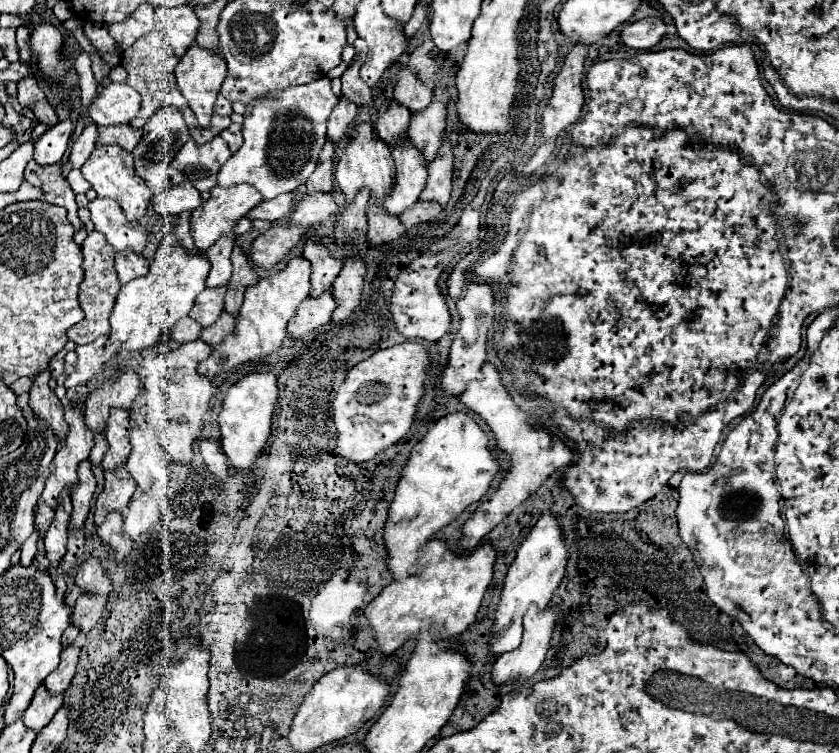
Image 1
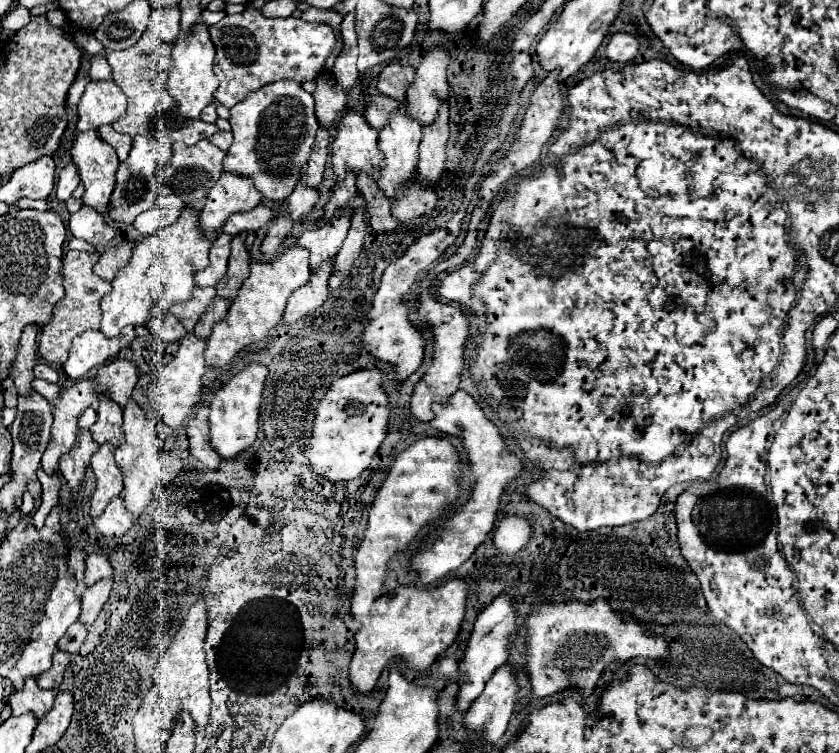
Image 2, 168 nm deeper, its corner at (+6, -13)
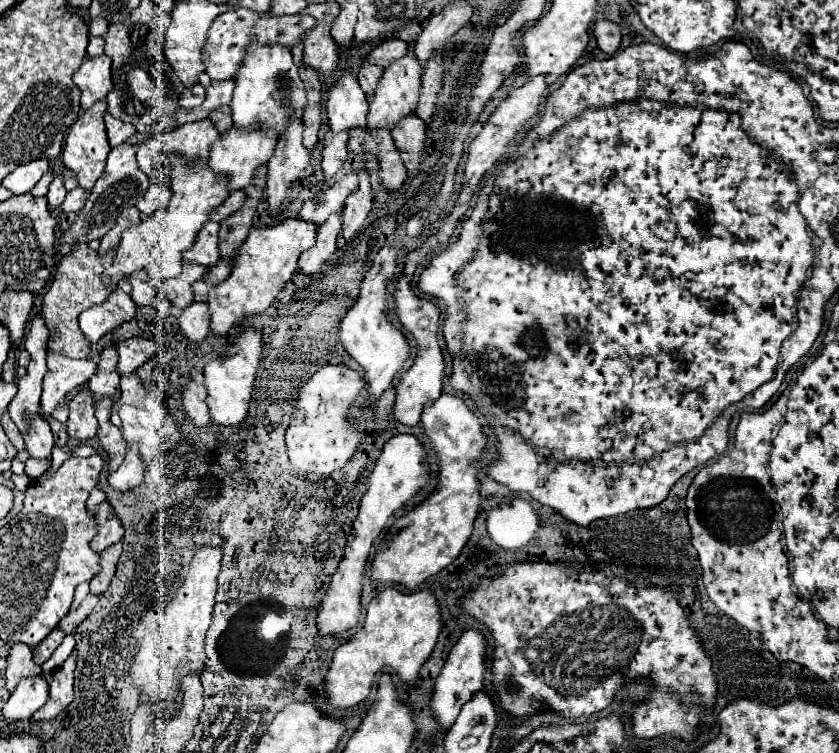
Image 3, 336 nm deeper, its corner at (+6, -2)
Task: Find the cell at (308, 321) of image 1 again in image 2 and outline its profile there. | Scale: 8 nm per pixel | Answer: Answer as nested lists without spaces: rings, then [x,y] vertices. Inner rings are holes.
[[[324,263],[316,273],[312,273],[310,281],[294,291],[288,299],[286,311],[284,311],[284,323],[294,325],[296,321],[314,317],[316,311],[324,305],[328,299],[328,277],[332,271],[332,263]]]

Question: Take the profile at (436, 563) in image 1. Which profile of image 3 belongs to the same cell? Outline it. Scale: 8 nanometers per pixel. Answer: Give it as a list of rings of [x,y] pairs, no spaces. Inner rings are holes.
[[[386,588],[370,604],[366,624],[348,640],[338,646],[330,662],[330,670],[324,678],[324,690],[328,704],[334,708],[350,708],[368,696],[374,674],[390,668],[392,674],[400,676],[406,684],[414,684],[420,666],[430,658],[432,648],[438,640],[442,622],[436,598],[428,590],[420,592],[398,592]]]

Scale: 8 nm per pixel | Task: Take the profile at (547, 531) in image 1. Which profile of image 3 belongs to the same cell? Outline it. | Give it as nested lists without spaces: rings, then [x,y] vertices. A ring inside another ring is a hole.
[[[466,630],[460,636],[460,640],[456,642],[456,646],[450,650],[444,668],[434,682],[434,692],[432,692],[432,700],[430,700],[430,710],[436,716],[436,720],[440,722],[440,730],[448,730],[454,724],[460,708],[468,700],[472,700],[472,696],[476,692],[482,690],[482,678],[484,678],[484,672],[486,672],[484,650],[486,650],[484,636],[476,630]]]

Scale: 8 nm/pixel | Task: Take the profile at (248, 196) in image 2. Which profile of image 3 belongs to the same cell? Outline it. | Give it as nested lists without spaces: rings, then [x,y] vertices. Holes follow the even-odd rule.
[[[232,126],[232,128],[228,128],[228,132],[222,132],[218,136],[216,144],[212,144],[212,152],[210,152],[210,160],[208,160],[212,170],[228,176],[230,190],[242,190],[242,188],[250,186],[254,170],[272,158],[272,152],[276,146],[276,136],[272,136],[272,132],[256,132],[256,130],[238,132],[238,130],[240,128]]]

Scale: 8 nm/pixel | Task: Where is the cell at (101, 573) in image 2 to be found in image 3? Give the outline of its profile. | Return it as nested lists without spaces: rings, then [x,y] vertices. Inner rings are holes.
[[[108,500],[96,506],[96,522],[98,522],[98,534],[92,540],[92,548],[96,552],[102,552],[104,548],[116,544],[124,536],[124,528],[116,518],[116,514],[112,512],[112,506],[108,504]]]

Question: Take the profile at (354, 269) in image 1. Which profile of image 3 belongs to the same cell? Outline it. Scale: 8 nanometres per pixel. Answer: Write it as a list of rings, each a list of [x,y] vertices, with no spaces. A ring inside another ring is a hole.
[[[360,172],[360,186],[356,192],[352,192],[342,210],[342,230],[340,240],[352,240],[354,234],[364,226],[364,220],[368,212],[372,210],[372,190],[370,190],[370,176],[368,172]]]

